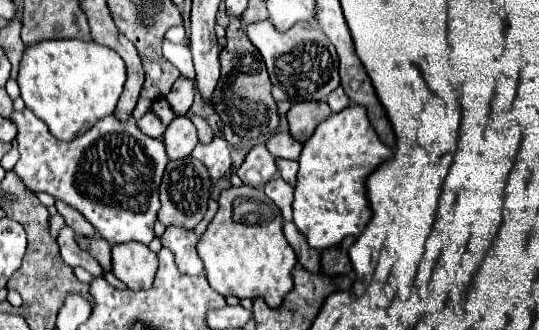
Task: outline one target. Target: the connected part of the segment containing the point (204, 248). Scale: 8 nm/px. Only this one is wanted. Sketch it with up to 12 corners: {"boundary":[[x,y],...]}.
{"boundary":[[223,189],[197,253],[223,297],[279,307],[297,259],[281,211]]}

